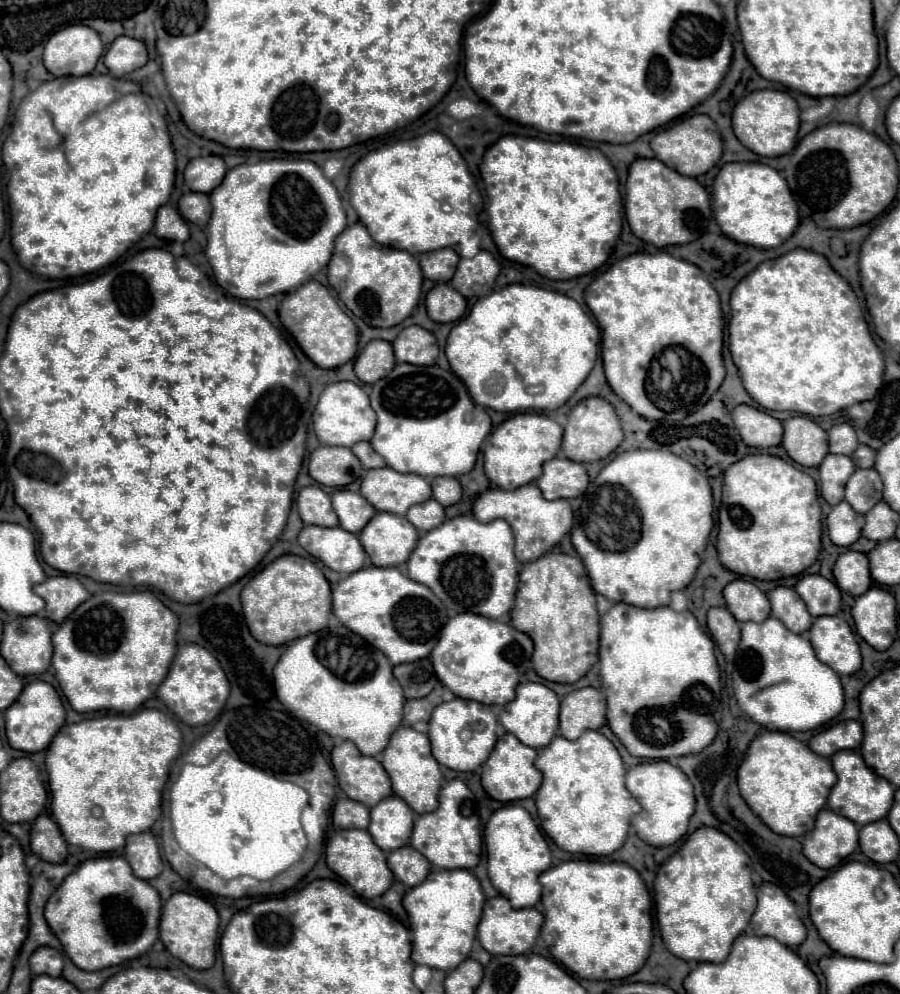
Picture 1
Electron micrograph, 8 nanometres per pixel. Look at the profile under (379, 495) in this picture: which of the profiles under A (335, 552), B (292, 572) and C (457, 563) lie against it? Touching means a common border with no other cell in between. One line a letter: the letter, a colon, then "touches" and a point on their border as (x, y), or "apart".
A: apart
B: apart
C: apart

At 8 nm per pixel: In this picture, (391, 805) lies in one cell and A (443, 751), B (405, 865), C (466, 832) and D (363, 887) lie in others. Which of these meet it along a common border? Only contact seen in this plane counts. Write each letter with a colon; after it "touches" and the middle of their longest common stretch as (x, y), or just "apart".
A: apart
B: touches (398, 848)
C: touches (412, 829)
D: touches (375, 842)

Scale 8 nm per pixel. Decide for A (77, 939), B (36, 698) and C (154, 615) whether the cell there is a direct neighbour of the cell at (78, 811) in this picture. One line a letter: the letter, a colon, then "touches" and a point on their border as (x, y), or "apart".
A: touches (109, 854)
B: touches (54, 735)
C: touches (118, 712)

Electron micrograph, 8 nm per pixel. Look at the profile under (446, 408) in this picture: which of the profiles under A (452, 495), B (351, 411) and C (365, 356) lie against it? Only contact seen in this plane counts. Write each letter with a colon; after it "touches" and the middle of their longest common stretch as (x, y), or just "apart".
A: touches (443, 475)
B: touches (374, 412)
C: touches (385, 376)

